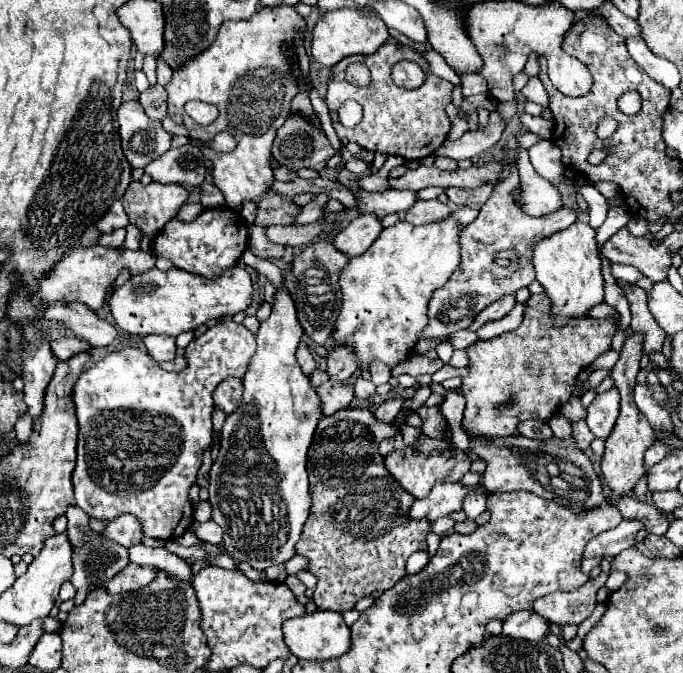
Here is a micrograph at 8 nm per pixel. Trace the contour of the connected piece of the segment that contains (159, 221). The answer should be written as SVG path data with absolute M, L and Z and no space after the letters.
M131 182L123 196L123 208L131 224L151 236L155 236L185 202L187 190L181 184L151 182L143 186L141 182Z

